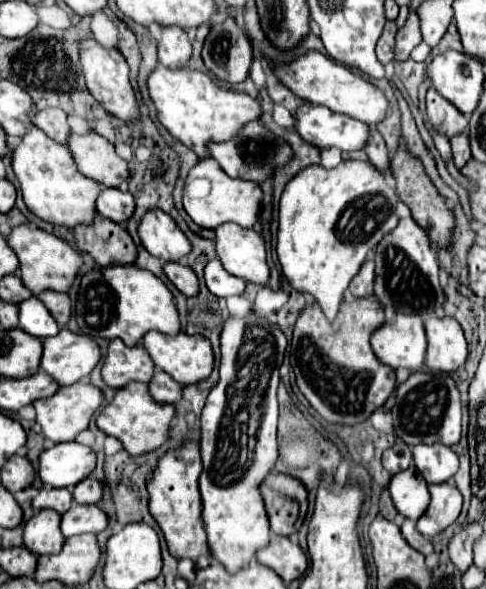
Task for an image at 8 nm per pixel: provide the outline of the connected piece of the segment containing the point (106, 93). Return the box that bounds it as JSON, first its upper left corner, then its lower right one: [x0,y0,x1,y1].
[80,40,140,122]

